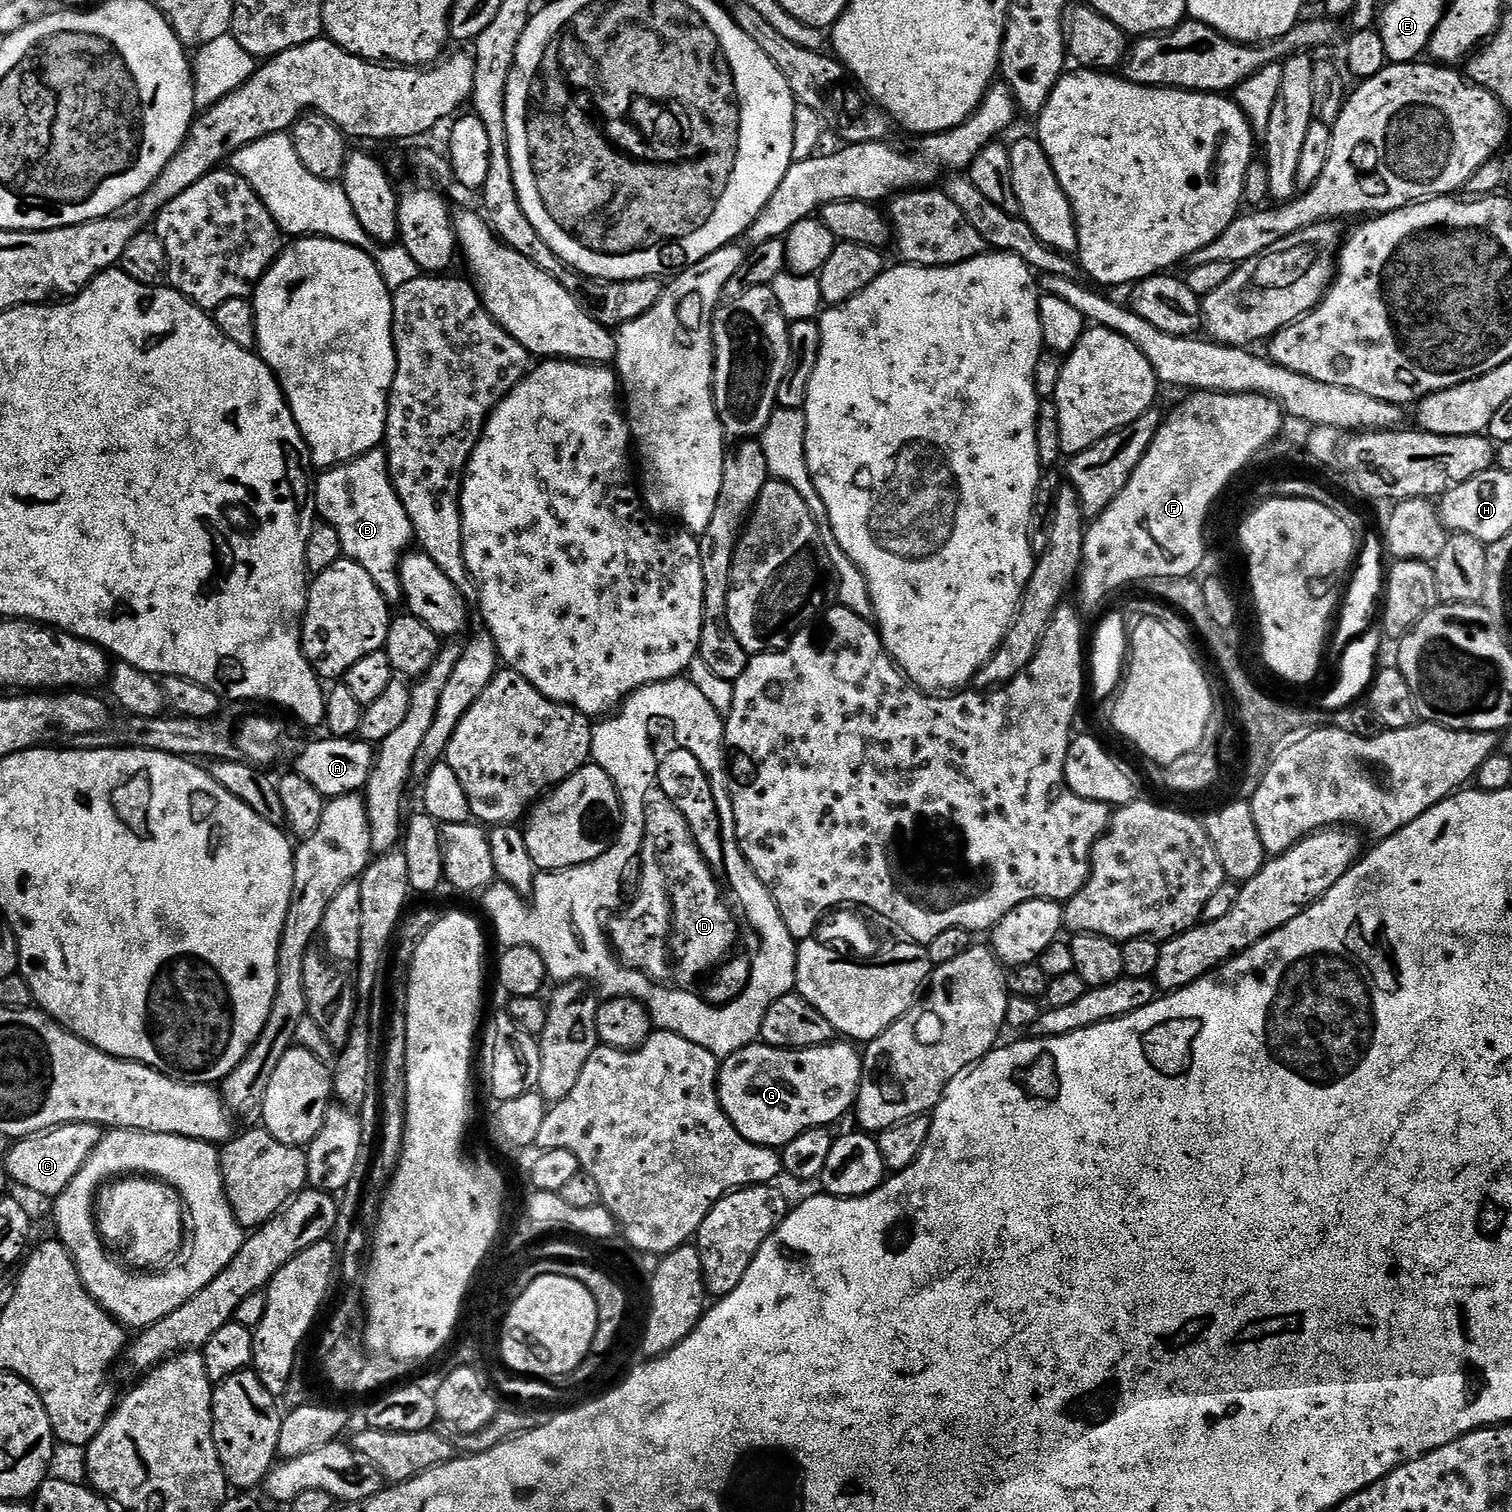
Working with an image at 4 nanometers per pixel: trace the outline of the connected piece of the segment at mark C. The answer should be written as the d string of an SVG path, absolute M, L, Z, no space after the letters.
M74 1122L50 1128L33 1136L25 1136L17 1139L9 1148L8 1155L3 1157L3 1171L8 1173L13 1185L21 1184L26 1191L33 1192L36 1196L54 1198L62 1194L70 1178L74 1178L74 1174L82 1170L86 1158L94 1154L94 1146L98 1146L104 1134L105 1129L98 1124Z

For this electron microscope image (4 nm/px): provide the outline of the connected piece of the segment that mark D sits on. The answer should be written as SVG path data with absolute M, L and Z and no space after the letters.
M652 787L649 791L647 791L647 795L645 795L645 808L646 808L646 825L644 829L644 840L641 846L641 852L638 859L638 867L640 866L640 878L638 880L638 892L632 902L632 905L629 906L628 910L624 914L624 918L622 920L623 926L622 930L625 934L614 934L609 935L609 943L614 943L613 949L615 950L617 959L623 964L625 967L630 968L633 971L639 971L646 973L653 981L656 983L669 983L669 980L672 976L670 972L670 962L668 960L668 938L670 936L670 928L672 926L672 918L674 920L674 924L676 926L676 930L680 933L680 943L676 946L676 954L678 956L678 968L676 970L677 974L680 976L681 980L685 983L683 984L685 987L693 987L694 980L698 979L702 974L708 972L711 973L715 971L718 967L722 966L723 962L731 955L730 950L733 948L736 938L738 936L738 928L735 922L732 920L730 916L730 912L726 905L720 902L720 890L716 884L715 871L709 866L707 860L701 853L699 847L695 842L695 838L693 836L693 832L691 832L691 828L689 828L689 824L683 814L678 808L678 805L675 801L668 798L666 794L664 794L663 790L659 787Z

